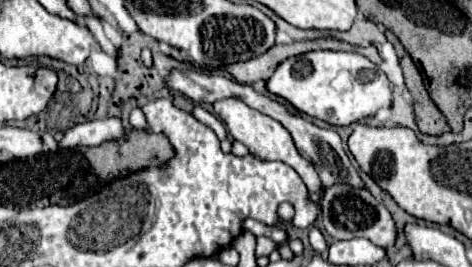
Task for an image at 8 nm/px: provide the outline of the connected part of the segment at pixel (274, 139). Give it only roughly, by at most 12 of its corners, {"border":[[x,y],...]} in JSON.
{"border":[[235,98],[213,110],[231,138],[261,160],[299,172],[309,192],[321,182],[281,122]]}

